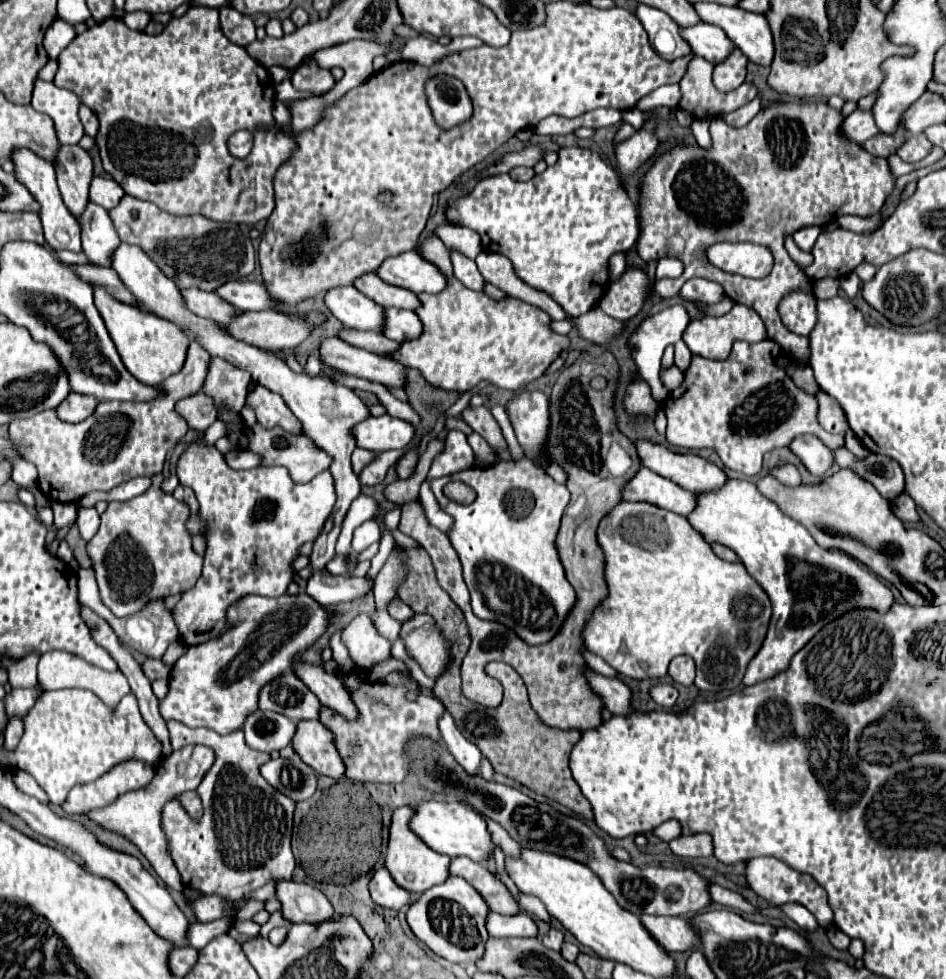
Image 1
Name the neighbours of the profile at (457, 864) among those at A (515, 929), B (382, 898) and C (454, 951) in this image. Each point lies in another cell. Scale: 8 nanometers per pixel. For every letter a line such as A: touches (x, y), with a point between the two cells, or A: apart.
A: touches (505, 914)
B: apart
C: touches (474, 889)

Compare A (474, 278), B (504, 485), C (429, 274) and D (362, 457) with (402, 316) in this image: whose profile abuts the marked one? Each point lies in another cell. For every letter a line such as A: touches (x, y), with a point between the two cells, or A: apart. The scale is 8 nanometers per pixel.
A: apart
B: apart
C: apart
D: apart

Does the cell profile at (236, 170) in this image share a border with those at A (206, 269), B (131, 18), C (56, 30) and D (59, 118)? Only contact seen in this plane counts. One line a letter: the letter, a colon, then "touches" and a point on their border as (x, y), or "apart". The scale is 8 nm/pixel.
A: touches (180, 215)
B: touches (131, 27)
C: touches (65, 47)
D: touches (69, 90)

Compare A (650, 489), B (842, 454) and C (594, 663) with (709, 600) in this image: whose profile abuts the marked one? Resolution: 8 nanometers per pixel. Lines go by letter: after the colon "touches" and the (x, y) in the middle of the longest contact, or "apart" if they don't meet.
A: touches (657, 505)
B: apart
C: touches (602, 659)

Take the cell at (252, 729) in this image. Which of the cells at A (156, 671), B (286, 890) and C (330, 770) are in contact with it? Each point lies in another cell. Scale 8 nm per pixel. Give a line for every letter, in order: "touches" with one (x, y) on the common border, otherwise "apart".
A: apart
B: apart
C: touches (294, 735)

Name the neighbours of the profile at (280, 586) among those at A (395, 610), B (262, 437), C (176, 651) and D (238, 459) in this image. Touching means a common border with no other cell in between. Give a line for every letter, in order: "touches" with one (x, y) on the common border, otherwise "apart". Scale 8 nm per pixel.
A: apart
B: touches (290, 474)
C: touches (184, 642)
D: touches (238, 469)

